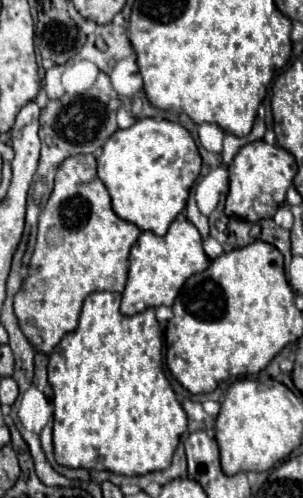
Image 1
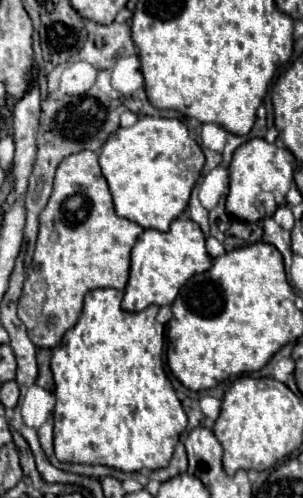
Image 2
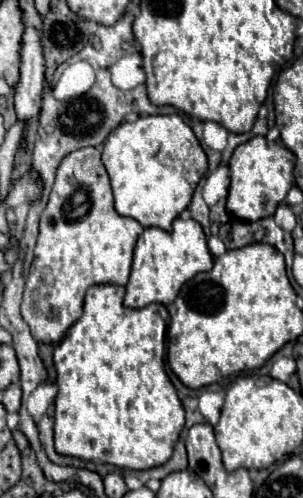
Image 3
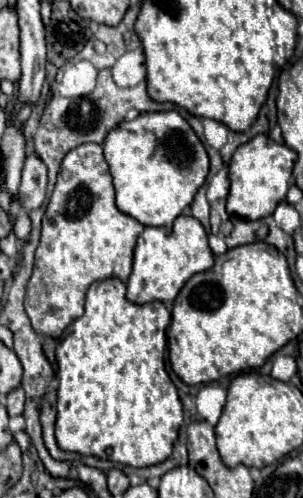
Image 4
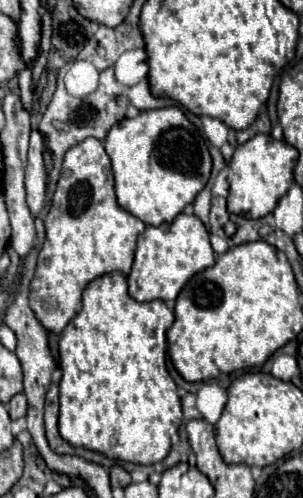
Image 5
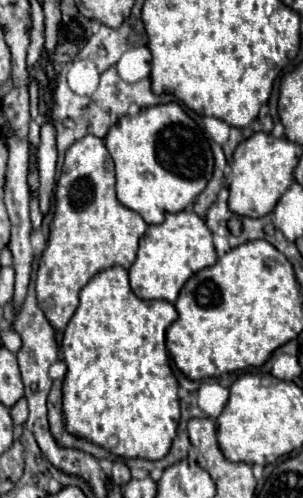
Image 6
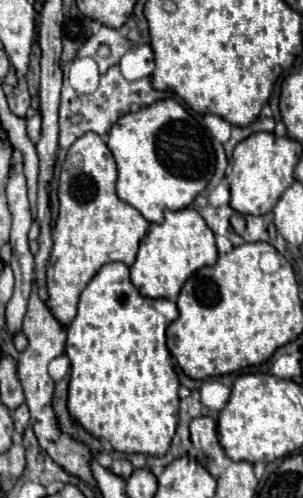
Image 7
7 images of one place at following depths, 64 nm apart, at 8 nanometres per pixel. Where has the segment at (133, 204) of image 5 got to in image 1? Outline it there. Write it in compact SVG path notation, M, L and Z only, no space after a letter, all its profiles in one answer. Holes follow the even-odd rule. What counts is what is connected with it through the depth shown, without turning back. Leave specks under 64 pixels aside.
M140 118L134 126L116 130L98 156L98 176L112 196L114 212L140 230L150 230L158 236L164 236L170 222L186 208L200 168L202 158L188 130L162 118Z

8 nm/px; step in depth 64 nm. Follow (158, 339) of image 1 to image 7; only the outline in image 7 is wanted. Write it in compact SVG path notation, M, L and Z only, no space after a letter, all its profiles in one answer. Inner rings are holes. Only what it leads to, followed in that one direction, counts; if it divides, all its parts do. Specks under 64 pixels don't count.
M112 262L112 264L102 266L80 296L78 314L72 320L72 324L68 326L68 340L66 340L66 350L64 350L66 356L70 358L70 366L72 366L70 386L68 386L68 408L70 408L70 414L76 418L76 422L80 422L96 438L108 440L112 444L112 448L118 450L118 452L140 452L140 454L146 454L146 456L164 456L170 448L170 442L172 442L172 436L174 436L176 424L178 424L178 388L180 388L180 382L178 382L178 374L176 374L174 364L172 364L172 356L166 348L164 332L166 332L168 324L176 318L178 318L176 304L168 298L144 298L134 288L134 284L130 282L128 266L122 264L122 262Z

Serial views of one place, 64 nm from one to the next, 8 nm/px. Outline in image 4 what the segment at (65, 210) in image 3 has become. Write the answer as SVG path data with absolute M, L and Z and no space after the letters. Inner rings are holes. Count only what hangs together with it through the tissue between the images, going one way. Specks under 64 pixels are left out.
M82 144L80 148L74 148L72 152L68 152L68 156L64 156L62 160L56 188L48 202L46 214L42 218L40 246L36 250L34 272L32 272L32 278L28 280L28 290L26 290L24 306L26 306L26 312L30 316L34 330L44 336L60 338L66 326L82 314L84 294L92 282L104 280L110 276L118 276L122 282L126 282L132 272L134 246L142 230L144 226L136 218L120 212L114 202L112 176L110 176L110 168L106 164L102 146Z

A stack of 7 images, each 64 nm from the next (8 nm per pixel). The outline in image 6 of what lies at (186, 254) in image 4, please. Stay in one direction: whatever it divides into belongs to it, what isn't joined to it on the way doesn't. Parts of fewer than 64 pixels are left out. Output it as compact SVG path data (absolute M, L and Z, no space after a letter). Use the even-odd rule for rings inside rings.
M196 212L166 214L166 220L156 226L148 226L140 238L136 262L130 268L130 286L142 300L168 300L176 302L184 282L198 270L216 264L216 250L212 244L212 232Z

